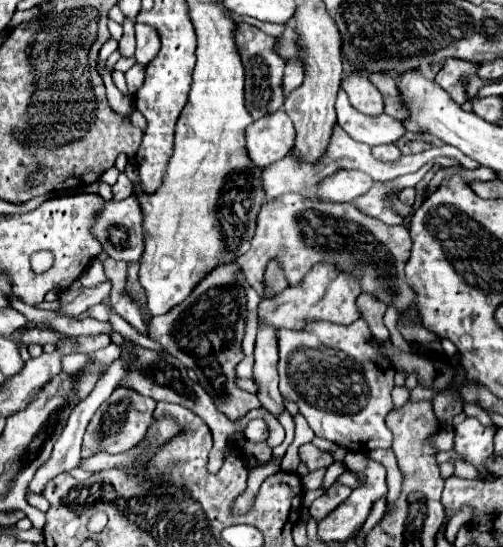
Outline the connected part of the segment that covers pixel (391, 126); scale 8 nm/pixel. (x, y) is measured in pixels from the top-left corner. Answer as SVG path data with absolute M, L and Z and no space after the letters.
M338 91L336 113L338 113L338 125L350 137L354 137L354 141L362 141L370 147L384 145L384 143L396 143L406 133L402 121L386 113L378 117L366 117L360 111L356 111L348 101L346 91Z

